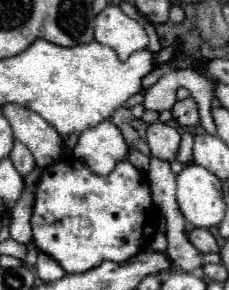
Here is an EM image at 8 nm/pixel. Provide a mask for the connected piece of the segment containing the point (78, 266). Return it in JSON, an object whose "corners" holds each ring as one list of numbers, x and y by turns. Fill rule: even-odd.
{"corners":[[60,160,48,166,34,192,34,208,30,218,34,244,48,256,52,256,68,274,86,272,96,264,110,260,110,262,124,262,136,256,144,246,148,246,152,234,156,232,154,224,154,204,148,188,148,178,134,168,128,160,116,162,114,170,108,176,94,174,88,166,78,160]]}

